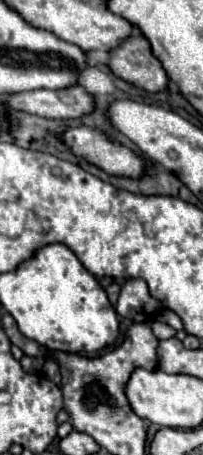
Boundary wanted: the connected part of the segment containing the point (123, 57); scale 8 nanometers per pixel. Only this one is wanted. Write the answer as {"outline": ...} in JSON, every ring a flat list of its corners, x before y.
{"outline":[[134,30,126,42,112,50,110,70,118,78,152,94,162,92,168,86,166,70,152,54,150,42,138,30]]}

